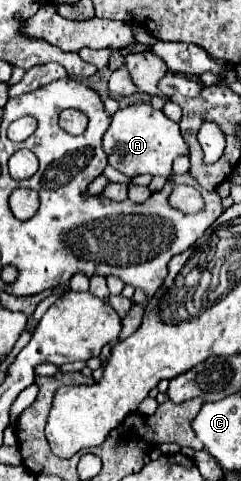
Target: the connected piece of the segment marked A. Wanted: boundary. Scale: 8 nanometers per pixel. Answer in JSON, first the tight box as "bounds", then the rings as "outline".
{"bounds":[103,104,189,178],"outline":[[[131,104],[117,110],[109,130],[103,136],[103,148],[107,152],[109,164],[131,178],[139,174],[169,178],[173,174],[173,162],[179,156],[189,154],[189,146],[185,146],[179,124],[169,120],[161,110],[155,110],[151,104]]]}

